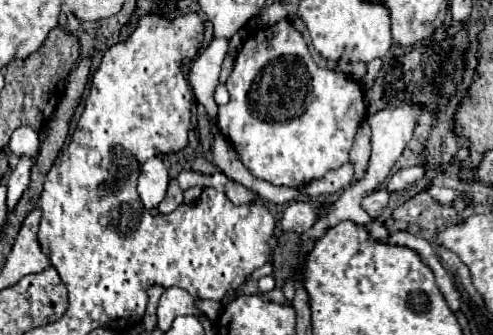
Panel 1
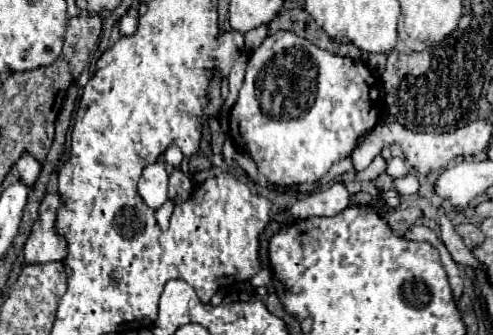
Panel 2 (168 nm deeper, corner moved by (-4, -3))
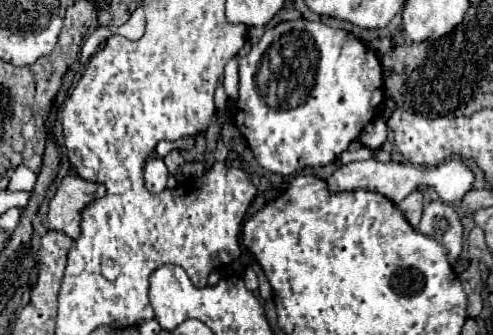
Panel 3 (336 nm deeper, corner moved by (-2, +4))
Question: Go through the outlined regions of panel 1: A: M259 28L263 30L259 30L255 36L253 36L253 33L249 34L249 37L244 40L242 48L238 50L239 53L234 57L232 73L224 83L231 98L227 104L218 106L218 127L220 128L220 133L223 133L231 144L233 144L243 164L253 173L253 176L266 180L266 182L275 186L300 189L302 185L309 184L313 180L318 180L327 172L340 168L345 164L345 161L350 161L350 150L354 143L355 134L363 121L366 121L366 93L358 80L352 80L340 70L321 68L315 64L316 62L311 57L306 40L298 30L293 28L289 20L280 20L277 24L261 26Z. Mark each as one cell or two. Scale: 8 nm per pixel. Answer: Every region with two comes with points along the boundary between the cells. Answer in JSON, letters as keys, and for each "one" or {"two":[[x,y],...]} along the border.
{"A":"one"}

